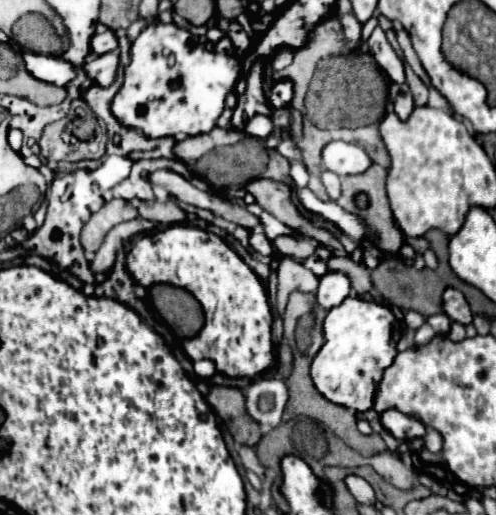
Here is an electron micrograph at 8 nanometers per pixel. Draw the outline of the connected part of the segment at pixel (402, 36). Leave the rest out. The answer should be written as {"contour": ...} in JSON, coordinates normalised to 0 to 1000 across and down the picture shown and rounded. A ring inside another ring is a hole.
{"contour":[[[813,52],[800,56],[800,76],[804,76],[804,87],[808,87],[808,99],[813,99],[817,118],[829,126],[829,134],[841,142],[841,150],[845,150],[849,157],[857,157],[857,161],[869,169],[865,150],[861,150],[861,142],[857,142],[857,134],[853,134],[853,126],[849,126],[841,103],[837,103],[837,95],[833,95],[833,87],[829,87],[829,76],[825,76],[825,68],[821,68],[821,60],[817,60]]]}

